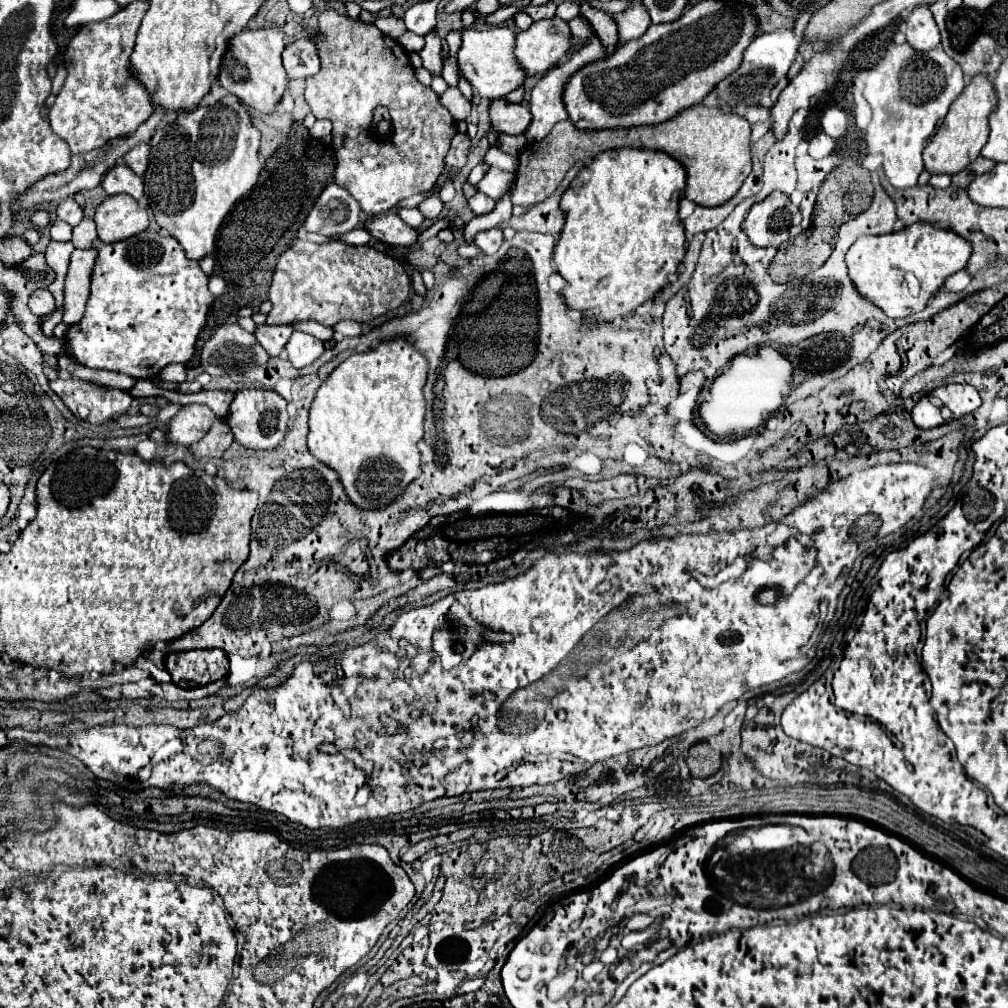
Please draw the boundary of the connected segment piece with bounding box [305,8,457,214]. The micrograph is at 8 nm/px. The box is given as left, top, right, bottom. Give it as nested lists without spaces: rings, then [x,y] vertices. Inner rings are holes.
[[[327,8],[319,14],[319,30],[321,36],[319,40],[315,40],[315,44],[321,56],[321,70],[319,74],[307,78],[305,100],[311,106],[315,118],[329,118],[333,122],[333,146],[337,160],[335,184],[345,188],[359,202],[365,214],[383,214],[401,200],[431,190],[445,168],[449,144],[457,134],[455,120],[437,102],[439,96],[415,78],[415,70],[403,46],[397,40],[379,32],[373,24],[341,16],[337,10]],[[379,104],[389,108],[390,121],[393,124],[393,136],[389,142],[375,140],[367,130],[367,126],[371,124],[371,112]],[[365,156],[375,158],[377,166],[371,170],[365,168]]]

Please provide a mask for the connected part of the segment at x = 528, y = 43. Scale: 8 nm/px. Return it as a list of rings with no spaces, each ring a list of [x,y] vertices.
[[[561,18],[539,20],[525,32],[517,34],[515,58],[527,78],[553,68],[569,50],[569,26]]]

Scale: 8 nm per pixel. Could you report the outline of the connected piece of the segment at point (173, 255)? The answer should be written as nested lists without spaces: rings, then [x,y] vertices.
[[[141,232],[111,246],[97,246],[99,258],[91,276],[91,298],[83,322],[71,326],[65,348],[87,368],[101,368],[121,372],[133,378],[155,378],[161,368],[171,362],[189,362],[195,352],[195,340],[205,326],[207,310],[213,294],[207,288],[207,276],[195,260],[185,256],[181,244],[165,232]]]

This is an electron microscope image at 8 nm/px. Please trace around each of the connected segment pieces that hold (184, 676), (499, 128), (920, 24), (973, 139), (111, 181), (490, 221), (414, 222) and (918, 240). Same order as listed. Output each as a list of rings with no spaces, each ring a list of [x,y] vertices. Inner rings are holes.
[[[189,650],[165,656],[165,668],[179,688],[207,686],[229,672],[229,660],[223,650]]]
[[[499,98],[499,100],[493,100],[489,106],[489,120],[497,134],[517,136],[517,134],[523,134],[523,130],[527,130],[531,116],[523,104],[511,104]]]
[[[927,6],[913,8],[913,12],[907,16],[905,24],[907,24],[907,32],[905,32],[907,42],[915,50],[927,52],[927,50],[933,50],[935,46],[939,46],[939,42],[941,42],[939,28]]]
[[[985,74],[973,76],[971,84],[967,84],[965,90],[951,104],[949,114],[945,116],[941,128],[927,144],[927,148],[923,152],[925,170],[929,170],[929,174],[957,174],[967,164],[971,164],[987,142],[989,116],[995,110],[995,104],[997,104],[997,92],[995,92],[995,86],[989,80],[989,76],[985,76]]]
[[[119,164],[119,166],[111,168],[105,174],[101,186],[109,196],[129,194],[129,196],[133,196],[137,200],[143,194],[143,180],[125,164]]]
[[[511,190],[503,194],[503,198],[497,202],[495,210],[487,212],[487,214],[481,214],[479,218],[473,218],[473,220],[465,226],[465,230],[463,230],[465,240],[467,240],[467,242],[471,242],[471,240],[473,240],[473,236],[475,236],[479,230],[495,228],[495,226],[499,226],[499,224],[507,222],[509,218],[511,218]]]
[[[397,208],[397,216],[415,230],[423,224],[423,214],[417,208]]]
[[[921,222],[905,226],[901,232],[859,238],[849,248],[845,262],[851,280],[863,296],[875,302],[887,316],[905,318],[913,312],[921,312],[947,282],[947,278],[967,266],[971,252],[971,242],[953,230],[943,230]]]

